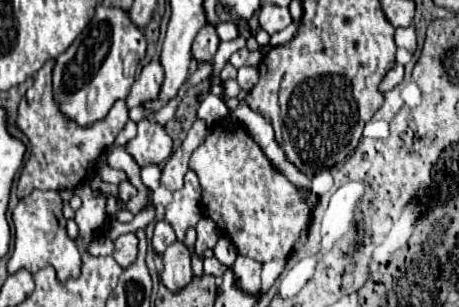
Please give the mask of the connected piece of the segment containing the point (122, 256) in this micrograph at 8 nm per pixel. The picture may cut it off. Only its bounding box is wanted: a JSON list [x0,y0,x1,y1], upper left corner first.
[114,233,138,267]

